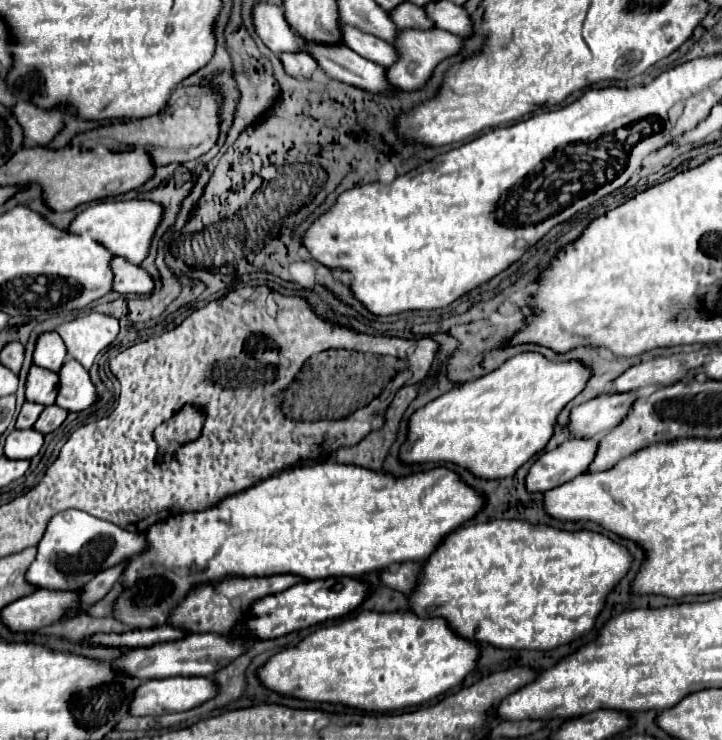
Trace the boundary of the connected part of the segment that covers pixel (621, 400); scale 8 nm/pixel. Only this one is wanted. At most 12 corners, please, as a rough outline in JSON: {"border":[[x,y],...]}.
{"border":[[612,392],[576,406],[570,432],[604,436],[628,416],[636,392]]}

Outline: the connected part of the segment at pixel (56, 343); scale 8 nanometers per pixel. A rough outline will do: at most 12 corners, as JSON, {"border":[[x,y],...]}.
{"border":[[58,332],[40,334],[34,364],[58,372],[66,344]]}

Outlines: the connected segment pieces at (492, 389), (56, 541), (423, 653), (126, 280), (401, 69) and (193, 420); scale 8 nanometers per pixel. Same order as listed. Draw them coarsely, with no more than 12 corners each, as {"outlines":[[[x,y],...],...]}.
{"outlines":[[[516,354],[410,418],[400,458],[512,476],[592,368]],[[80,510],[50,520],[26,578],[76,590],[148,542]],[[364,610],[274,654],[284,696],[384,712],[446,694],[480,644]],[[114,258],[114,290],[150,294],[154,278],[142,266]],[[402,30],[390,82],[416,92],[436,66],[462,52],[446,32]],[[182,406],[154,430],[158,456],[202,434],[206,412]]]}

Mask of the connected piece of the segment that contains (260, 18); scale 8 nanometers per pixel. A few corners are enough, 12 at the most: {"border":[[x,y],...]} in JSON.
{"border":[[254,8],[258,36],[276,54],[302,52],[282,8]]}

